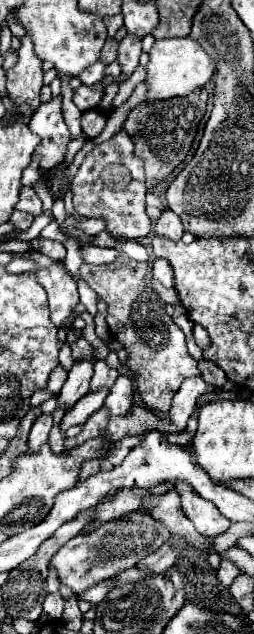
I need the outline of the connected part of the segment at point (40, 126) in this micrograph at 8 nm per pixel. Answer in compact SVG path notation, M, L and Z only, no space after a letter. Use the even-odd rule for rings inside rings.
M54 96L48 102L42 102L34 112L34 116L30 118L28 128L34 134L38 134L42 142L34 152L30 166L22 174L24 186L32 186L34 182L44 180L46 172L50 172L54 166L58 166L64 160L66 146L72 138L62 118L60 96Z

